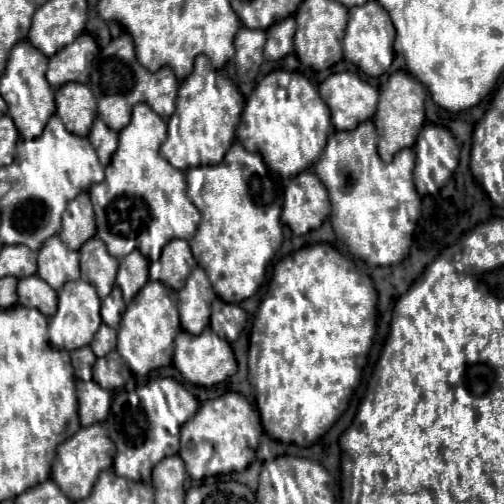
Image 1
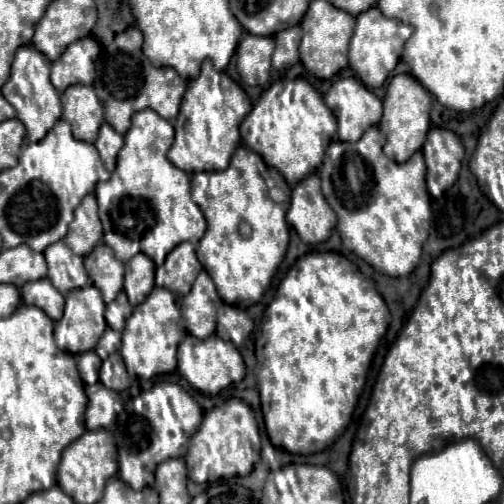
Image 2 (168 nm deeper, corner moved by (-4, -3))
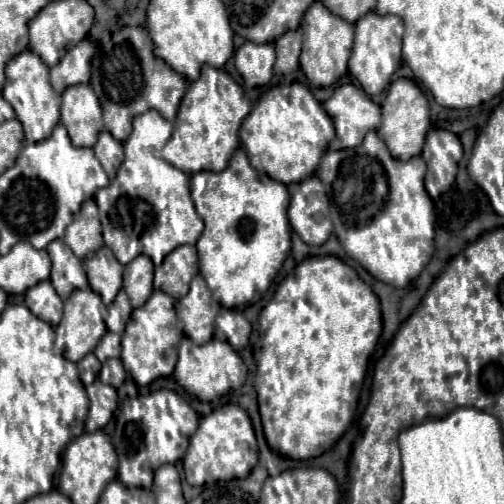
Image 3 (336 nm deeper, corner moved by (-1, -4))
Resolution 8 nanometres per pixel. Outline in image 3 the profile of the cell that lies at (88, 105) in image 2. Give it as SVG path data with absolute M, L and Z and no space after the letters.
M88 84L62 92L62 120L74 146L94 146L102 126L100 100Z

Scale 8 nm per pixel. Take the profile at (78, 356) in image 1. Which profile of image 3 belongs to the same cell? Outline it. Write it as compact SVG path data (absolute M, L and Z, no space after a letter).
M88 354L88 356L84 356L80 362L77 363L78 370L80 370L80 378L81 381L84 382L84 385L90 385L94 380L96 380L96 376L98 376L98 372L100 372L100 360L94 356L94 354Z

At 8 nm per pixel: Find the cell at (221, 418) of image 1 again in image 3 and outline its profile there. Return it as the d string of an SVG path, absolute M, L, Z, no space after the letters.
M226 404L200 420L196 434L190 438L190 446L182 459L186 482L204 487L211 482L246 478L256 466L258 446L250 416L238 404Z

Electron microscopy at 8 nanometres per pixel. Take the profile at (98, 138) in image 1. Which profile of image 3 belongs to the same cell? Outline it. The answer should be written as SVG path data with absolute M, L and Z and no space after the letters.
M108 130L100 132L100 138L94 146L94 154L98 158L98 162L102 164L104 172L108 174L108 178L112 180L124 160L124 152L122 152L122 142L118 142L116 138L112 138L112 134L108 134Z

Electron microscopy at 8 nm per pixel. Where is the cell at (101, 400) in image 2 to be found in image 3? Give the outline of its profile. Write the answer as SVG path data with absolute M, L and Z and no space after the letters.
M95 380L86 386L89 399L88 418L86 418L86 432L94 432L104 428L114 417L118 409L117 391L112 386Z

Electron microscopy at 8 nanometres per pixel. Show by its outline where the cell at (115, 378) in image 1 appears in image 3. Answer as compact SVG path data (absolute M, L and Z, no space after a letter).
M119 358L109 359L101 366L98 378L103 384L119 388L126 380L126 373Z

